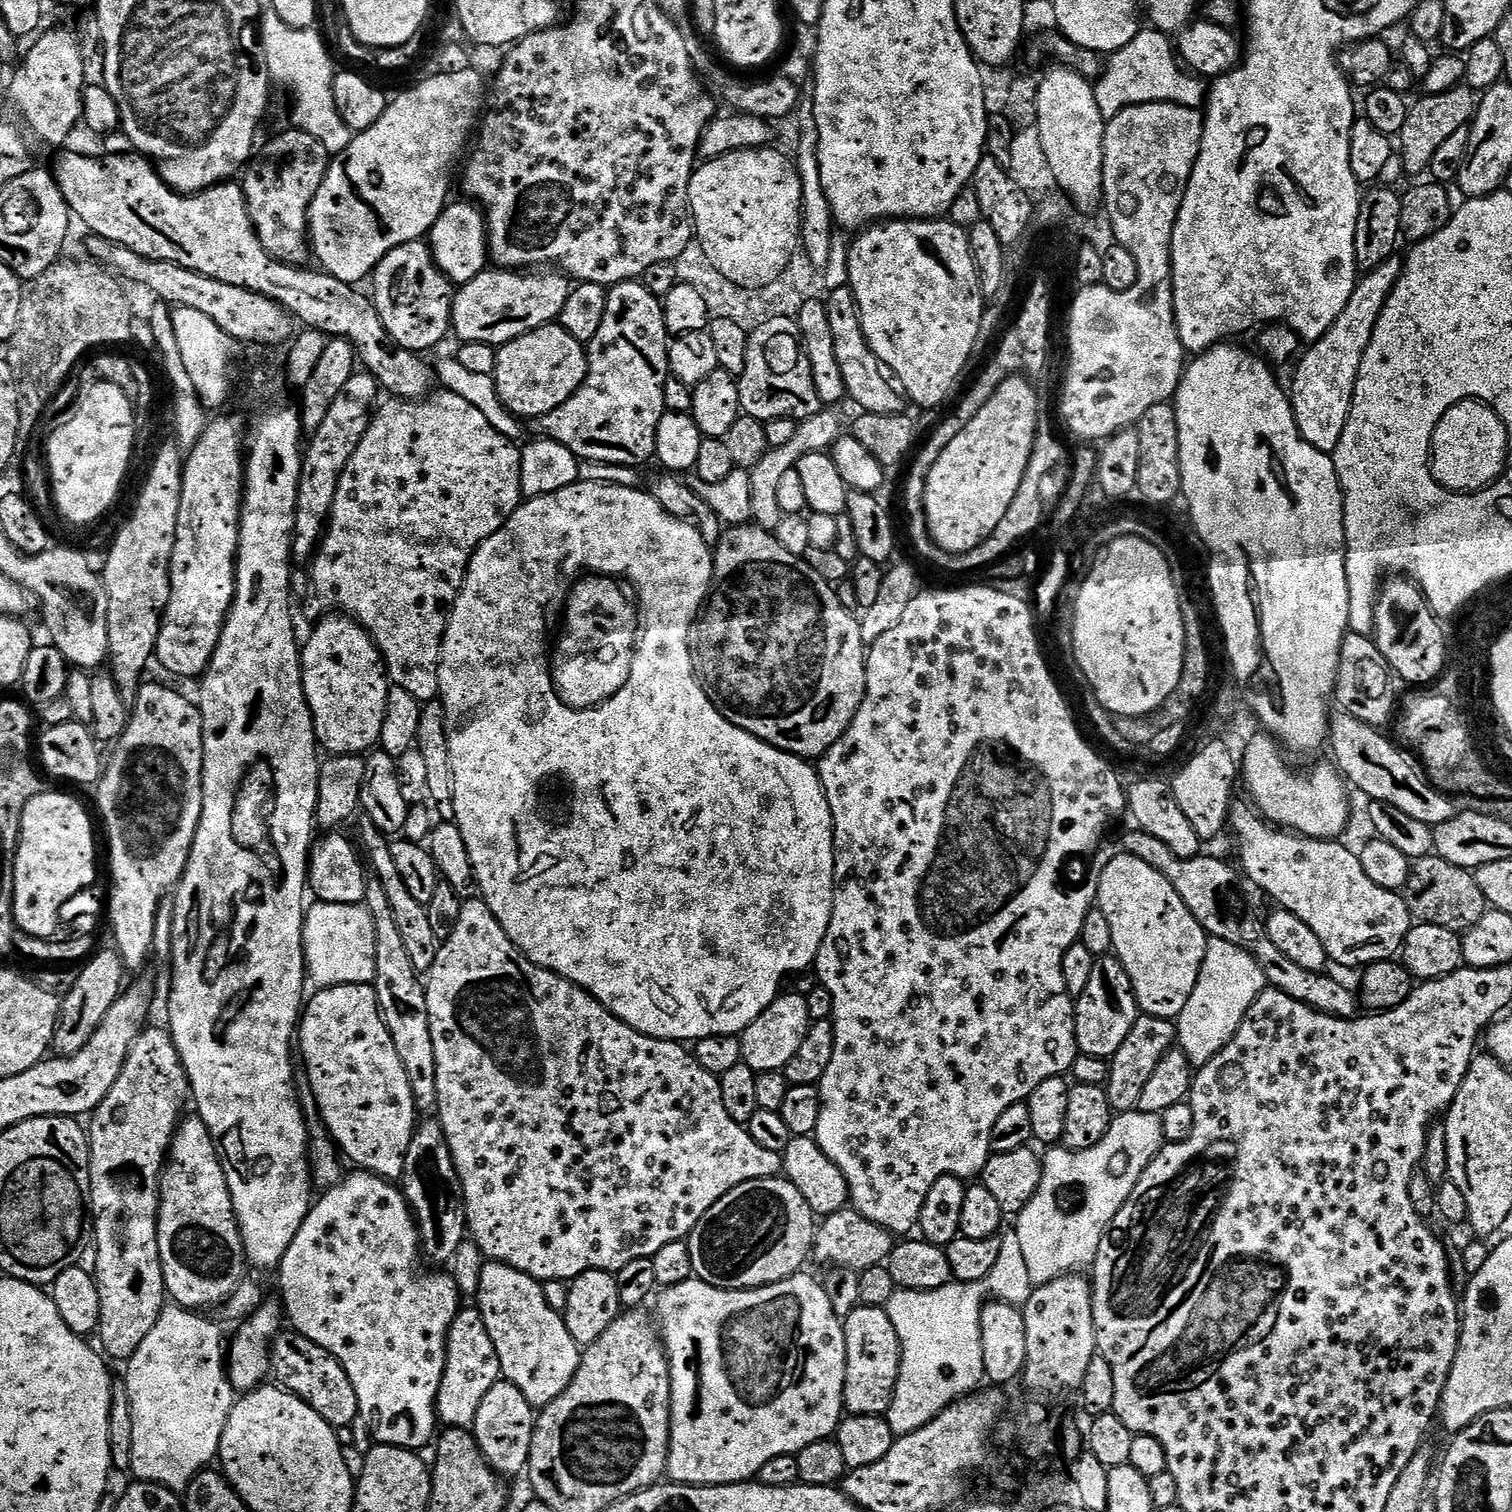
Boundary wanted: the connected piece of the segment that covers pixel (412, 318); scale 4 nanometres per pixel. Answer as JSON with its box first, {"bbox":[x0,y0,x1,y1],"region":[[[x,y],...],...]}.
{"bbox":[370,240,454,354],"region":[[[424,240],[406,242],[378,262],[370,277],[371,299],[390,334],[393,345],[408,354],[424,354],[427,348],[440,344],[452,327],[454,285],[436,265],[431,247]]]}

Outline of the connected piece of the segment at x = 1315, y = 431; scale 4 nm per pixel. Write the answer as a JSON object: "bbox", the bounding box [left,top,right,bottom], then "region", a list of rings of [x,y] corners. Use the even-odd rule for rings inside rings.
{"bbox":[1290,258,1401,454],"region":[[[1396,258],[1383,260],[1378,267],[1365,271],[1356,281],[1354,294],[1350,294],[1350,302],[1346,302],[1346,310],[1338,314],[1334,326],[1330,326],[1322,339],[1309,347],[1312,349],[1308,353],[1305,351],[1301,355],[1295,365],[1296,373],[1290,387],[1292,413],[1302,438],[1318,450],[1331,454],[1342,438],[1342,430],[1352,409],[1362,354],[1366,354],[1366,346],[1370,346],[1382,306],[1398,282],[1401,271],[1401,261]]]}

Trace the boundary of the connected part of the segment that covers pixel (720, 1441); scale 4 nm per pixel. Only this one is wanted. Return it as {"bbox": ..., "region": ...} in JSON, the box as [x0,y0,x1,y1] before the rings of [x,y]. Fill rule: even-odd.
{"bbox":[654,1275,846,1486],"region":[[[804,1275],[742,1292],[715,1288],[693,1278],[659,1293],[654,1316],[672,1372],[669,1481],[693,1486],[743,1484],[759,1477],[770,1458],[795,1456],[810,1442],[829,1439],[840,1427],[846,1412],[844,1325],[830,1307],[823,1283]]]}

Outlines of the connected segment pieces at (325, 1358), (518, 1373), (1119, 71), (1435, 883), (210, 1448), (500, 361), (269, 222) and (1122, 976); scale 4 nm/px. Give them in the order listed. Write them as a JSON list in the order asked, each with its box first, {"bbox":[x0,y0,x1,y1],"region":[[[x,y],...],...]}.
[{"bbox":[270,1330,360,1430],"region":[[[284,1330],[277,1335],[270,1349],[270,1368],[276,1372],[275,1383],[292,1392],[306,1406],[310,1406],[330,1427],[343,1430],[352,1423],[357,1423],[360,1415],[358,1394],[354,1394],[354,1386],[350,1386],[350,1378],[346,1370],[322,1346],[310,1342],[310,1338],[301,1336],[295,1330]]]},{"bbox":[478,1263,582,1409],"region":[[[485,1263],[482,1270],[478,1310],[482,1314],[482,1322],[486,1322],[490,1342],[494,1342],[501,1377],[507,1383],[518,1386],[518,1390],[522,1390],[526,1402],[530,1402],[533,1409],[545,1408],[550,1402],[558,1399],[566,1390],[566,1386],[570,1386],[578,1370],[582,1348],[570,1336],[563,1315],[554,1311],[550,1302],[546,1302],[543,1283],[533,1276],[522,1274],[522,1270],[514,1270],[509,1264]]]},{"bbox":[1093,28,1207,120],"region":[[[1142,28],[1128,45],[1111,56],[1105,63],[1105,70],[1100,79],[1093,85],[1095,90],[1095,101],[1098,102],[1100,113],[1106,120],[1118,115],[1124,108],[1132,108],[1134,105],[1169,103],[1185,105],[1188,108],[1199,109],[1207,97],[1207,83],[1193,73],[1190,73],[1181,66],[1177,58],[1171,39],[1159,29]]]},{"bbox":[1402,854,1490,934],"region":[[[1435,854],[1424,856],[1411,865],[1402,895],[1416,924],[1442,926],[1442,930],[1457,934],[1470,931],[1478,918],[1482,918],[1490,908],[1482,890],[1478,890],[1475,875],[1469,869],[1454,866]]]},{"bbox":[122,1306,234,1490],"region":[[[179,1306],[165,1307],[160,1313],[158,1322],[154,1326],[154,1330],[150,1330],[150,1334],[146,1334],[142,1346],[138,1346],[135,1354],[126,1362],[128,1373],[122,1376],[124,1384],[128,1387],[130,1394],[130,1406],[132,1407],[132,1421],[134,1422],[134,1454],[132,1455],[132,1471],[131,1475],[137,1481],[146,1484],[160,1484],[164,1488],[173,1490],[184,1490],[191,1485],[200,1472],[205,1471],[209,1467],[208,1464],[217,1459],[220,1443],[222,1442],[222,1430],[226,1430],[226,1418],[230,1418],[230,1410],[234,1403],[234,1389],[232,1381],[228,1378],[228,1364],[226,1363],[226,1340],[224,1344],[224,1336],[220,1333],[220,1328],[216,1324],[211,1324],[207,1320],[207,1315],[197,1314],[195,1311],[181,1308]]]},{"bbox":[496,323,588,418],"region":[[[559,323],[543,324],[532,332],[499,345],[496,353],[497,394],[501,402],[517,418],[535,418],[553,412],[580,388],[588,373],[585,345],[574,339]]]},{"bbox":[242,130,330,266],"region":[[[299,130],[291,131],[274,137],[255,153],[243,173],[242,187],[256,237],[262,246],[281,264],[300,266],[310,256],[308,211],[328,172],[330,153],[318,138],[310,138],[310,134]]]},{"bbox":[1074,955,1138,1058],"region":[[[1115,955],[1101,956],[1094,962],[1094,970],[1090,973],[1090,982],[1086,982],[1086,990],[1075,997],[1074,1011],[1076,1047],[1083,1055],[1111,1058],[1118,1046],[1126,1042],[1126,1034],[1130,1034],[1134,1026],[1138,1009],[1130,978]]]}]

